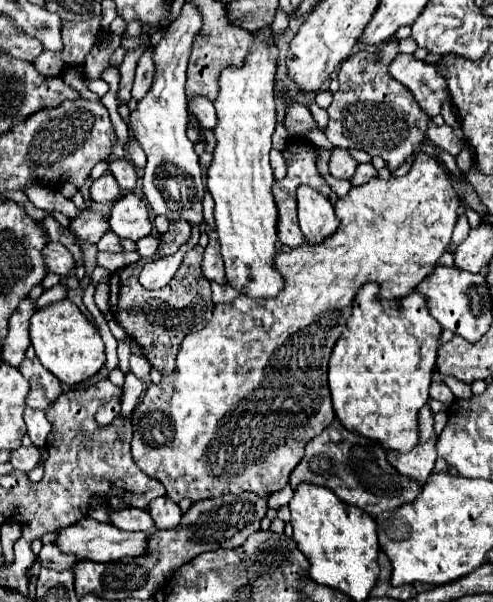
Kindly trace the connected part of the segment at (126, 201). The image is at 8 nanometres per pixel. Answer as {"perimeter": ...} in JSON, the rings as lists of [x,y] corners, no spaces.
{"perimeter":[[[133,193],[125,195],[113,205],[109,215],[109,225],[117,237],[131,241],[139,241],[141,237],[147,237],[153,229],[145,201]]]}

